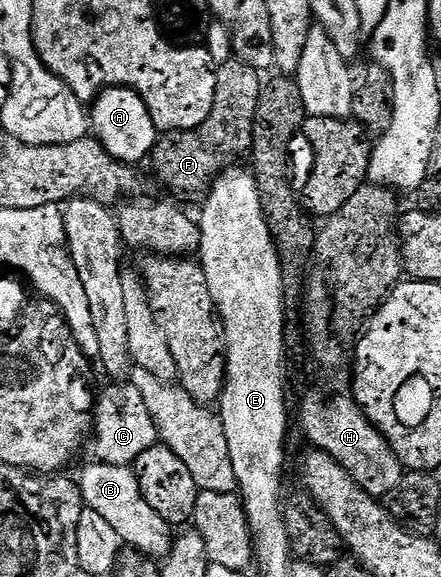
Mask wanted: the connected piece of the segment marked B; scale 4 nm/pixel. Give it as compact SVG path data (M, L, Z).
M91 463L83 470L82 480L80 479L83 505L110 523L112 530L116 530L116 534L122 539L123 545L135 548L146 556L169 556L172 526L164 518L160 518L160 514L156 514L156 510L152 510L148 502L144 502L135 469L124 465Z

